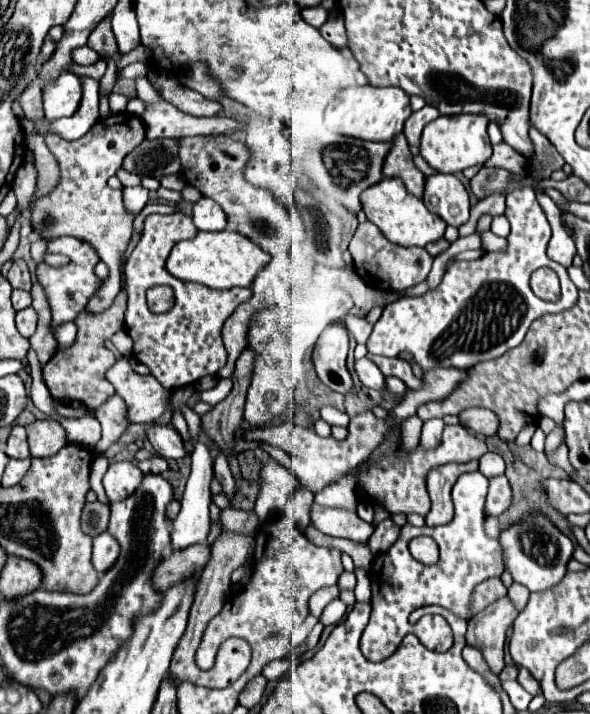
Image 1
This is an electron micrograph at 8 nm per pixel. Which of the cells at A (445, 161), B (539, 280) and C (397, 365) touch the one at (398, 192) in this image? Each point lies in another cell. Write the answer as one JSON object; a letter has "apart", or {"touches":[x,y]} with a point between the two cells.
{"A":"apart","B":"apart","C":"apart"}

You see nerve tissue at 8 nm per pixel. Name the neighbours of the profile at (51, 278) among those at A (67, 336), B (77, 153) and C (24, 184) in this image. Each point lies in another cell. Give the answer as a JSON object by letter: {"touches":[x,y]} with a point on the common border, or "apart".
{"A":{"touches":[63,323]},"B":{"touches":[80,240]},"C":"apart"}

